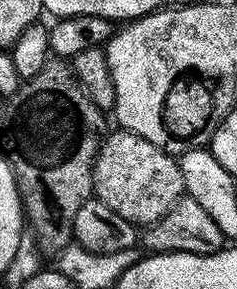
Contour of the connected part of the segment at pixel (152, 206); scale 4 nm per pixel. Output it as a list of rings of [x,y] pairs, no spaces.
[[[121,128],[111,131],[94,161],[93,195],[124,220],[145,228],[162,219],[185,193],[179,161],[143,137]]]

